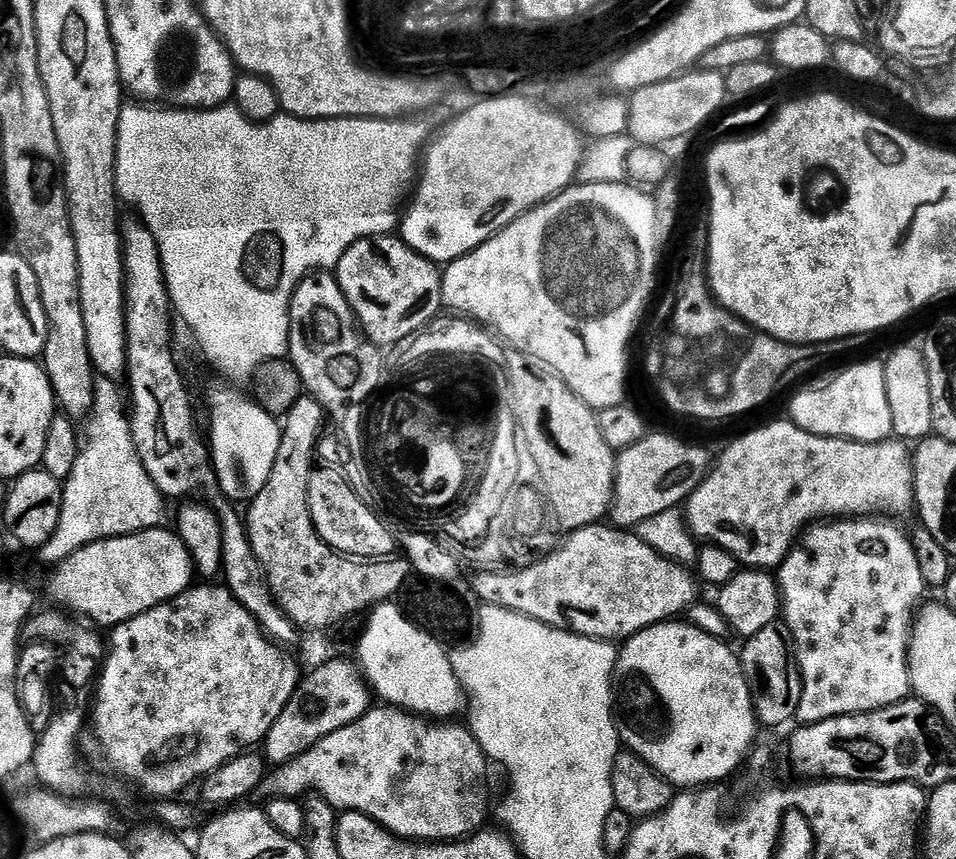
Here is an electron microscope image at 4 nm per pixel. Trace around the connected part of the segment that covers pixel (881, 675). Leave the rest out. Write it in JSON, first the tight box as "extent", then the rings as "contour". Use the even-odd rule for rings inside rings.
{"extent":[778,518,926,725],"contour":[[[840,518],[835,522],[817,523],[815,526],[809,527],[797,539],[792,551],[788,553],[788,557],[778,565],[782,620],[788,625],[792,635],[792,642],[796,649],[796,661],[802,678],[802,702],[798,702],[796,711],[796,720],[801,725],[817,724],[839,716],[857,716],[863,712],[877,712],[909,699],[912,692],[912,683],[908,677],[908,637],[912,635],[914,609],[925,599],[923,596],[924,592],[926,593],[926,585],[922,578],[922,570],[918,570],[918,558],[912,549],[911,539],[907,535],[903,536],[894,525],[887,524],[884,520],[887,519]]]}

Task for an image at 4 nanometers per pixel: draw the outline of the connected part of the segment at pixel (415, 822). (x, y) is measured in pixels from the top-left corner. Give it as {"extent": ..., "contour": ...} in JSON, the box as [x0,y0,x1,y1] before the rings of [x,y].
{"extent":[266,706,490,842],"contour":[[[395,706],[376,707],[369,707],[365,716],[342,726],[342,730],[334,730],[289,764],[279,765],[266,780],[271,795],[304,798],[313,788],[313,793],[332,808],[366,814],[400,839],[413,842],[451,842],[481,831],[488,816],[490,761],[472,731],[463,723],[437,722]]]}

